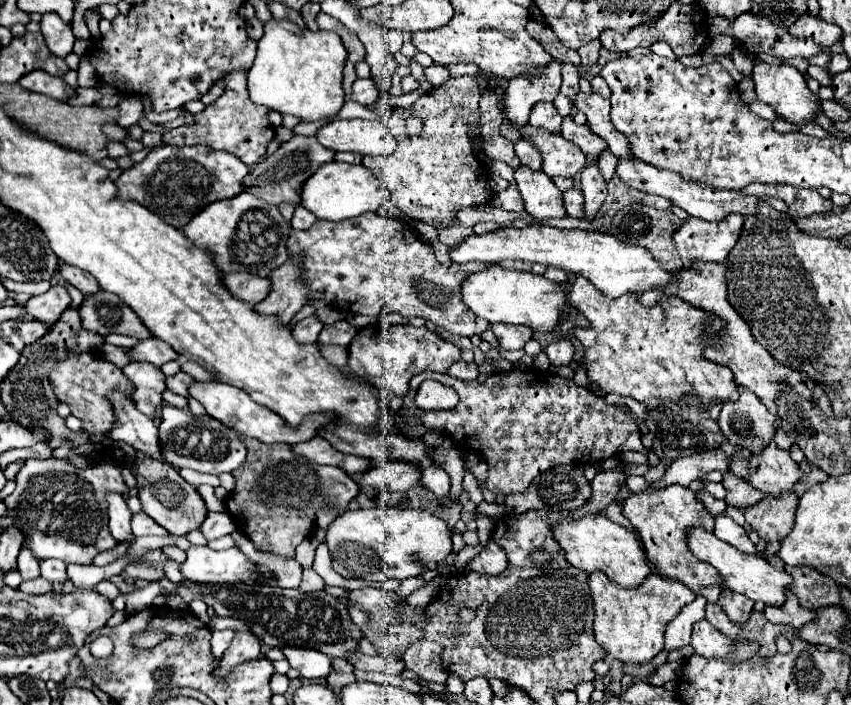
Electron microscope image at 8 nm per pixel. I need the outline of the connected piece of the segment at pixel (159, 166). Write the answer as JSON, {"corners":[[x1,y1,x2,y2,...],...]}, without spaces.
{"corners":[[154,147,142,163,124,171,116,179,118,197,144,203,150,211,158,213,168,225,182,229,202,207,230,199,244,191,242,179,248,167,230,153,218,153,204,147]]}

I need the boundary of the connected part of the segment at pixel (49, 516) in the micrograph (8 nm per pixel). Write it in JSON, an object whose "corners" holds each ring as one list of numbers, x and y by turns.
{"corners":[[106,453,102,461,88,465,84,469,72,465,66,459,28,459,24,467,16,475,16,491,4,499,8,505,8,515,16,521,14,525,20,527,20,531,26,531,26,545,34,551,34,555,42,561,48,557,62,559,64,563,92,563,92,559,108,549,114,549,118,541,108,531,108,501,106,495,110,491,126,489,126,481,122,477,122,467,116,457]]}

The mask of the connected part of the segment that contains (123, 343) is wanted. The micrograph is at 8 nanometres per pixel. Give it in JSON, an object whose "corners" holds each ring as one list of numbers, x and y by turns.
{"corners":[[111,333,104,337,104,342,120,347,134,347,138,343,138,340,133,337]]}

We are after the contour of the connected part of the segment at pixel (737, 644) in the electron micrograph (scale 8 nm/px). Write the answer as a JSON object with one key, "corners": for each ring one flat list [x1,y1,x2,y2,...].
{"corners":[[706,619,694,623,692,647,698,655,720,661,748,661,760,653,760,643,750,639,730,639]]}

